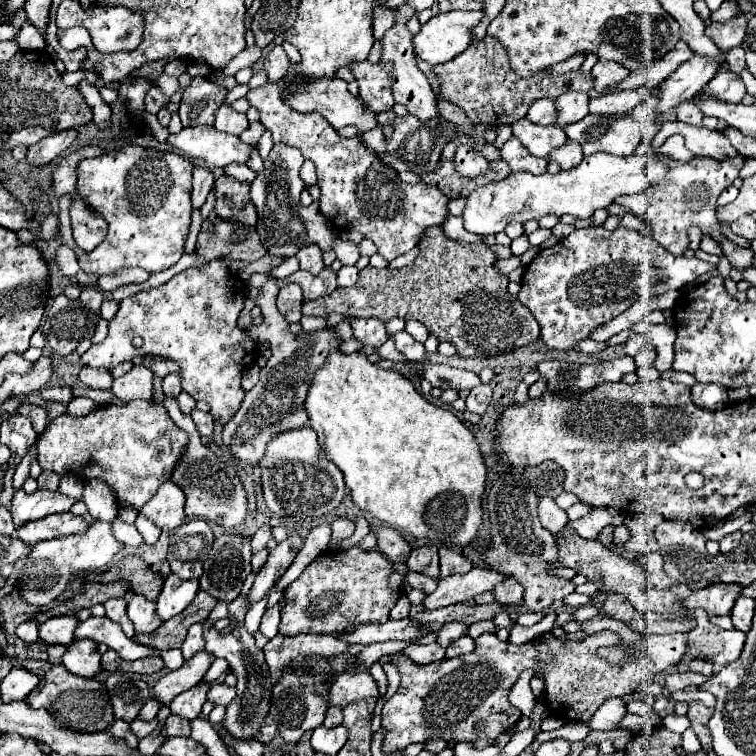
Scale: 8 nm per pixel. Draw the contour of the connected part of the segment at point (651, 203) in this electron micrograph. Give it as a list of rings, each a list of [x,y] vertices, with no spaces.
[[[737,156],[737,158],[723,160],[723,162],[717,162],[713,158],[695,158],[687,164],[681,164],[677,160],[673,160],[673,162],[675,162],[675,168],[669,172],[667,182],[663,182],[661,186],[651,186],[645,192],[635,194],[635,196],[619,196],[615,202],[621,204],[623,208],[627,208],[627,212],[631,212],[641,222],[653,226],[655,240],[667,252],[671,252],[675,256],[683,256],[683,252],[689,248],[689,242],[691,242],[689,240],[689,228],[699,226],[705,234],[709,234],[715,242],[721,244],[723,254],[729,258],[733,268],[737,268],[739,272],[751,268],[753,250],[735,246],[731,240],[727,240],[725,234],[721,232],[717,218],[715,218],[717,196],[729,184],[733,184],[733,180],[739,176],[739,170],[741,170],[745,158]]]

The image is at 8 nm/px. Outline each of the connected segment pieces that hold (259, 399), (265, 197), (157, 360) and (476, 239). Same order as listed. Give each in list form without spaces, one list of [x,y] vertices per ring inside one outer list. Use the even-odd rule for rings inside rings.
[[[269,278],[263,284],[261,296],[257,298],[257,306],[263,310],[263,322],[259,326],[249,328],[249,336],[255,342],[269,342],[269,348],[273,356],[269,358],[267,366],[261,368],[259,382],[245,394],[243,404],[239,412],[227,422],[227,426],[221,432],[223,444],[231,450],[231,454],[243,464],[243,466],[259,466],[267,442],[275,438],[275,434],[281,434],[283,430],[291,428],[305,428],[309,426],[307,410],[305,410],[305,398],[307,390],[311,388],[311,378],[313,374],[323,368],[327,356],[331,350],[339,350],[341,338],[333,328],[321,328],[315,332],[301,332],[293,334],[289,330],[289,322],[279,314],[275,306],[279,286],[275,278]]]
[[[275,144],[269,158],[265,160],[265,170],[259,172],[251,184],[251,200],[255,202],[257,214],[259,214],[257,230],[259,230],[259,236],[263,238],[263,246],[267,246],[267,252],[271,254],[293,256],[301,250],[303,244],[305,246],[319,244],[323,252],[333,250],[337,230],[319,212],[319,202],[313,202],[307,208],[299,204],[299,194],[305,188],[305,182],[299,176],[301,164],[303,164],[303,156],[299,150]],[[303,228],[305,228],[305,234],[303,234]]]
[[[147,356],[141,365],[150,368],[155,375],[161,378],[164,378],[170,373],[179,372],[179,366],[176,362],[160,356]]]
[[[459,216],[447,218],[445,224],[443,224],[443,232],[445,232],[447,238],[451,238],[455,242],[461,242],[461,244],[485,244],[485,240],[481,236],[475,236],[475,234],[465,230],[463,220]]]

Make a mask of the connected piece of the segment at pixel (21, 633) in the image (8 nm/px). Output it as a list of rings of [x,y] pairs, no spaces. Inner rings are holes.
[[[29,620],[29,622],[19,624],[17,630],[15,630],[15,634],[17,634],[17,638],[21,638],[23,642],[35,642],[35,640],[39,640],[37,630],[39,630],[39,626],[37,626],[33,620]]]

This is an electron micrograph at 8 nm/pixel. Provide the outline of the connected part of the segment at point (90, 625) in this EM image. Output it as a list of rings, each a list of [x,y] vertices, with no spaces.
[[[91,616],[85,622],[79,622],[79,626],[75,628],[75,640],[81,640],[81,638],[89,638],[97,644],[107,644],[117,654],[121,654],[121,658],[125,658],[125,660],[139,660],[145,656],[159,654],[159,650],[141,646],[141,644],[133,642],[131,638],[127,638],[123,634],[121,626],[113,620],[109,620],[107,616],[103,616],[103,618]]]

